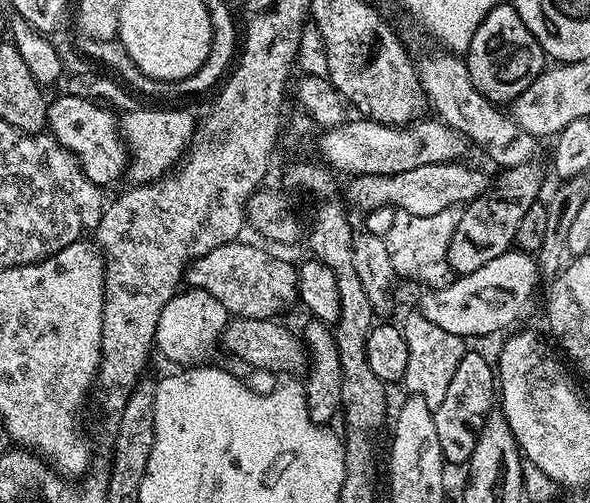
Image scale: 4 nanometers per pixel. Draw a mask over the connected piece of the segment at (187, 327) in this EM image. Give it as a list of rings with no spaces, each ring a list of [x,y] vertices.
[[[193,289],[179,290],[160,313],[154,338],[157,354],[167,355],[174,363],[189,364],[193,355],[206,355],[213,347],[219,346],[231,318],[230,312],[224,309],[224,305],[220,305],[220,301],[216,301],[216,297],[212,297],[212,293]]]

